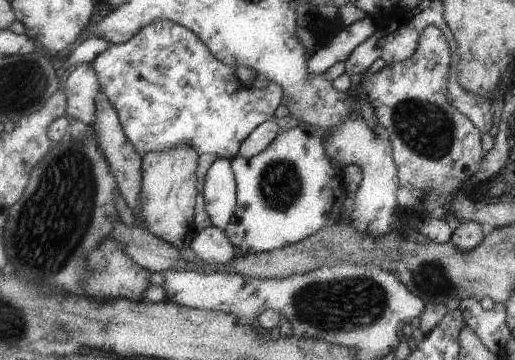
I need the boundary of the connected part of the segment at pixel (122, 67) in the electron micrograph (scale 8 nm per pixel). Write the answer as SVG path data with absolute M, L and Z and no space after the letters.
M169 19L148 24L127 42L110 44L91 64L100 78L102 94L115 105L126 135L142 156L151 151L170 151L178 145L191 145L199 154L213 153L217 158L232 159L249 132L260 122L272 118L275 108L283 101L279 85L269 83L260 89L245 86L236 77L235 70L213 54L204 39Z

